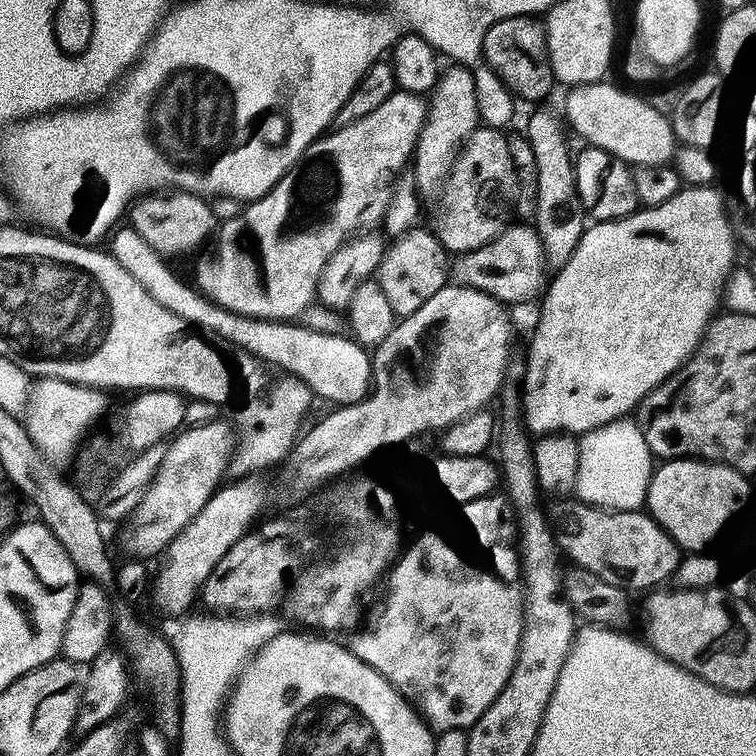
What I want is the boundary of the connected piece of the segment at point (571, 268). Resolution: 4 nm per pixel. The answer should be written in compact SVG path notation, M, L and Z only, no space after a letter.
M684 186L678 194L674 194L674 198L662 202L662 206L641 207L631 215L617 220L589 223L574 254L570 254L566 263L559 265L557 272L560 273L551 277L542 296L544 305L540 308L540 317L536 320L536 329L532 332L532 341L528 344L528 356L526 355L527 365L523 381L525 429L537 437L549 434L583 434L615 420L631 417L639 409L646 394L650 394L659 384L671 378L696 352L696 347L704 338L705 330L717 315L716 307L721 307L725 288L737 267L736 248L738 249L738 241L732 230L730 208L726 200L724 204L724 196L716 186Z

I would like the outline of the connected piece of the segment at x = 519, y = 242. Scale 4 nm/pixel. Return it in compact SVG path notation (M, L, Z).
M528 222L509 223L495 238L486 242L486 246L478 246L478 250L463 253L459 260L464 267L463 283L490 294L505 306L524 304L536 295L537 299L545 291L550 276L550 265L544 258L542 238Z

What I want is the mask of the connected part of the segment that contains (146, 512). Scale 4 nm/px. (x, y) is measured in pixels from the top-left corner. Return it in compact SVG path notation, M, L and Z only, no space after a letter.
M226 419L187 428L164 448L164 458L156 477L130 516L131 522L140 524L132 532L132 548L137 557L159 557L172 539L206 506L207 500L221 487L224 472L226 476L229 471L234 445L233 425Z

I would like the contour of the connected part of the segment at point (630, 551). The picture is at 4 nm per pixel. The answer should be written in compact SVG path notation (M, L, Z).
M566 498L560 502L560 516L555 522L554 539L557 549L572 559L571 563L586 569L602 580L620 585L625 590L632 588L655 589L658 584L675 573L682 559L679 544L653 517L651 513L641 509L605 509L574 498Z

